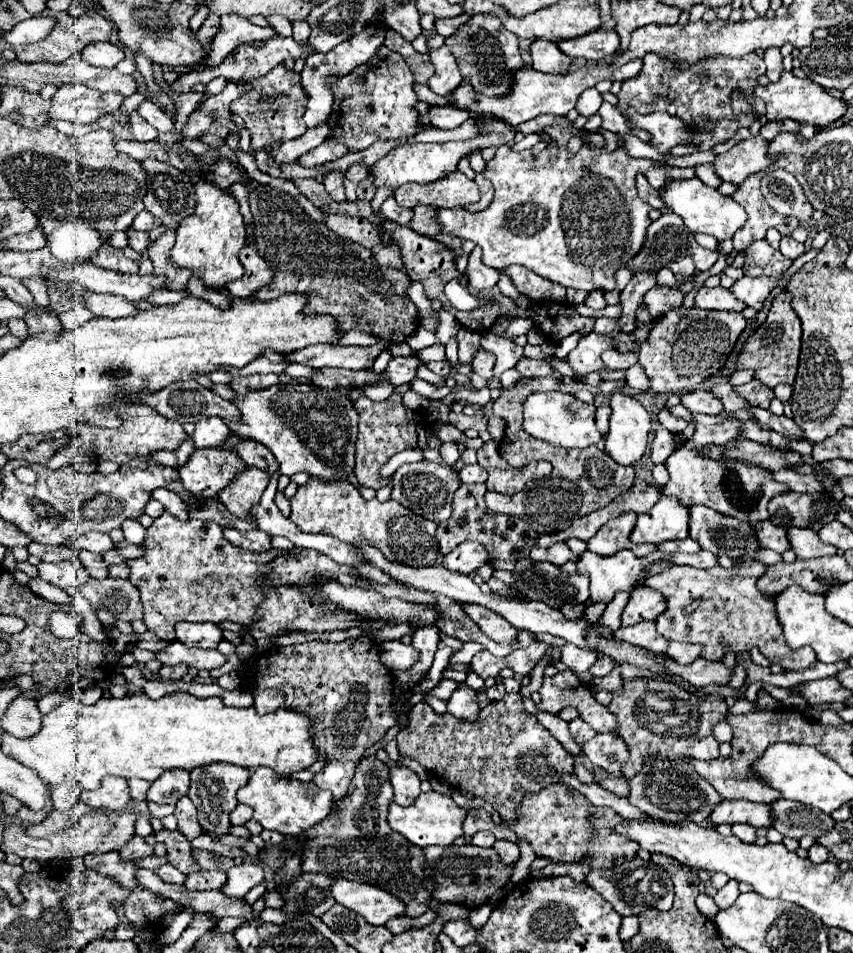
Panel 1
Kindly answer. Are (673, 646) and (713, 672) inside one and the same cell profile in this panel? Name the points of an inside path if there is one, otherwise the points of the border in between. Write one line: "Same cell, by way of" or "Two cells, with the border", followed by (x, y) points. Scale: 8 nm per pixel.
Two cells, with the border (665, 654), (665, 656), (674, 659), (680, 665), (689, 665), (703, 656)

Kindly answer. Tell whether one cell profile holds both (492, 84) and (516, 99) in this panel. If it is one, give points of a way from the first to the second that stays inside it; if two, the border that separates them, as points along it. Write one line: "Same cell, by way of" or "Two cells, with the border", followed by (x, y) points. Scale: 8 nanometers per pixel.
Two cells, with the border (463, 80), (468, 80), (468, 83), (471, 83), (472, 89), (482, 93), (482, 95), (506, 96), (513, 87), (515, 72), (526, 66)

